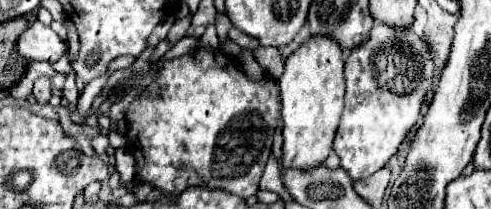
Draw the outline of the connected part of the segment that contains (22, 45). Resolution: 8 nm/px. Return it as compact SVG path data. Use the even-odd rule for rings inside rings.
M38 20L20 34L16 46L22 58L46 60L50 64L58 62L60 56L66 52L66 44L56 36L56 32Z

